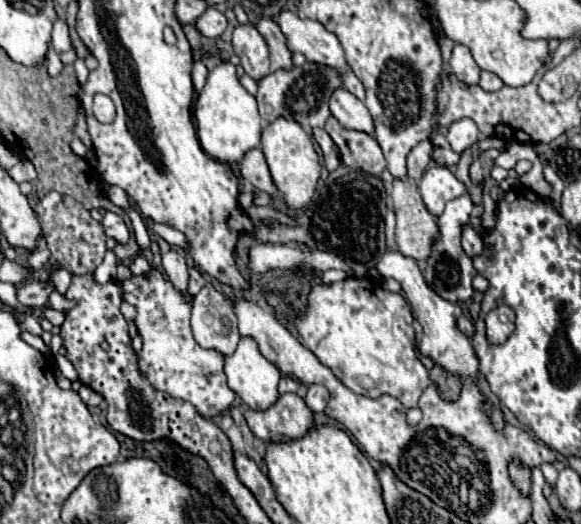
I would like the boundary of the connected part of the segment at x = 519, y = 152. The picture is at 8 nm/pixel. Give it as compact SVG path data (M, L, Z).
M510 143L510 147L506 147L498 157L496 157L496 165L504 167L504 169L512 169L516 161L520 159L528 159L528 161L538 161L538 155L536 151L532 149L532 145L526 145L526 143Z

